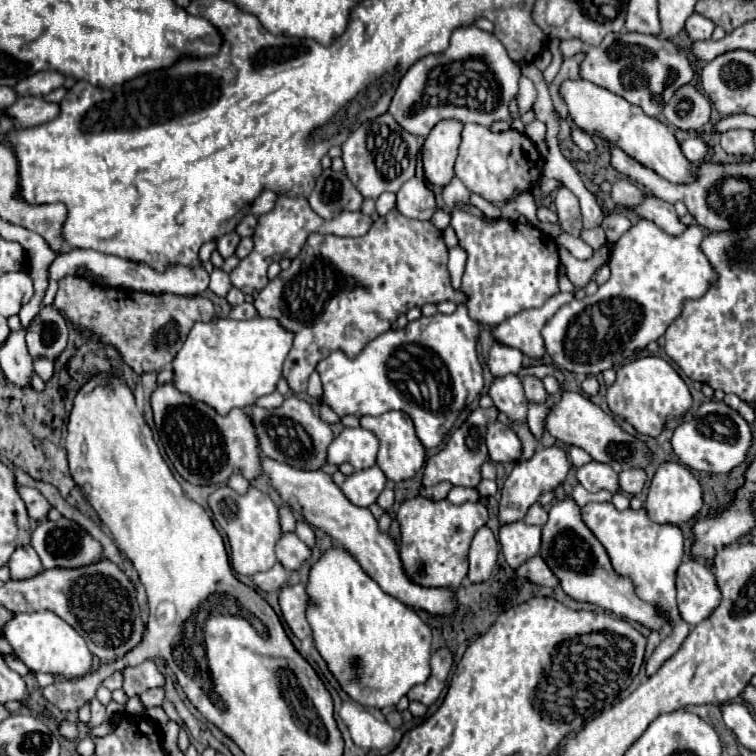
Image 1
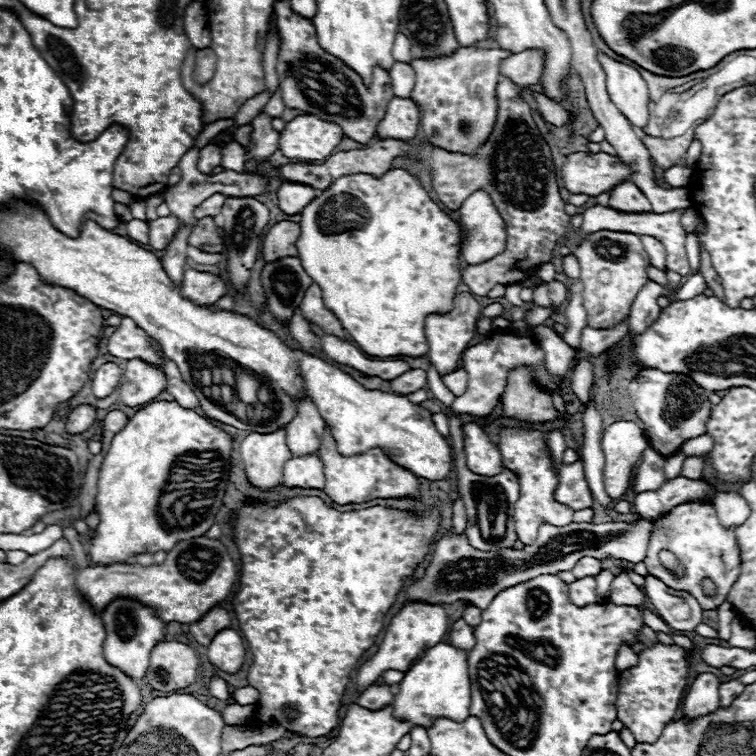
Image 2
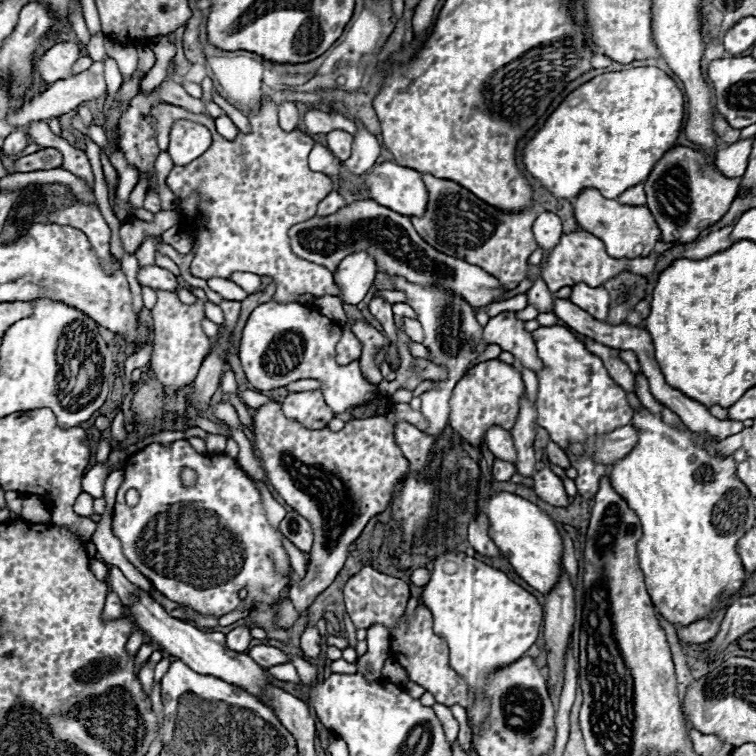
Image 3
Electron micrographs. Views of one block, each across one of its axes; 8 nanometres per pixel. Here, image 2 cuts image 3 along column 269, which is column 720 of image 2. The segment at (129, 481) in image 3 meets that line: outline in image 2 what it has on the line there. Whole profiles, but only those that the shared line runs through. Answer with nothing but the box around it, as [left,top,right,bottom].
[644,500,740,610]

